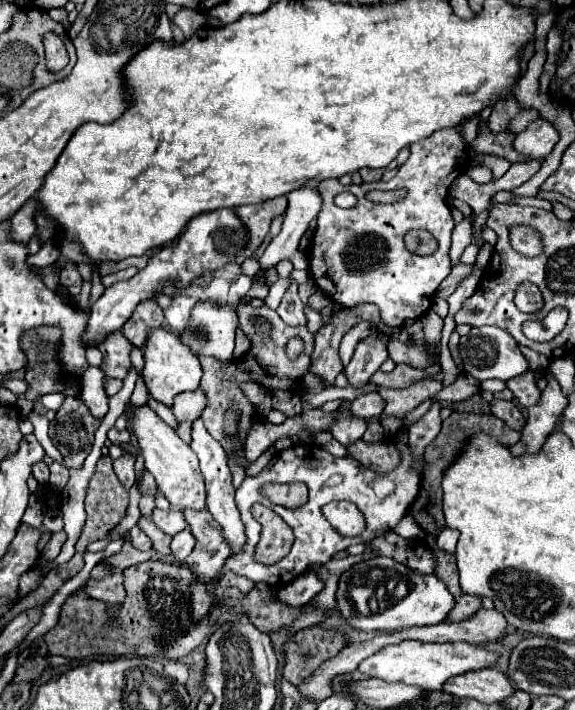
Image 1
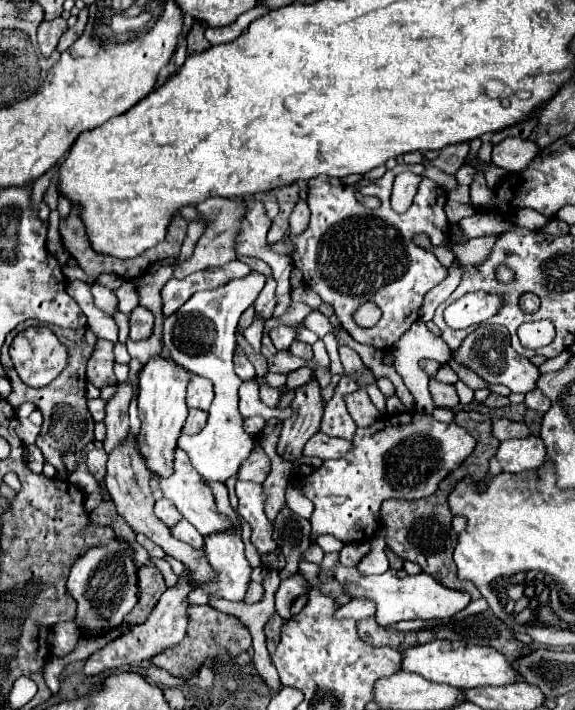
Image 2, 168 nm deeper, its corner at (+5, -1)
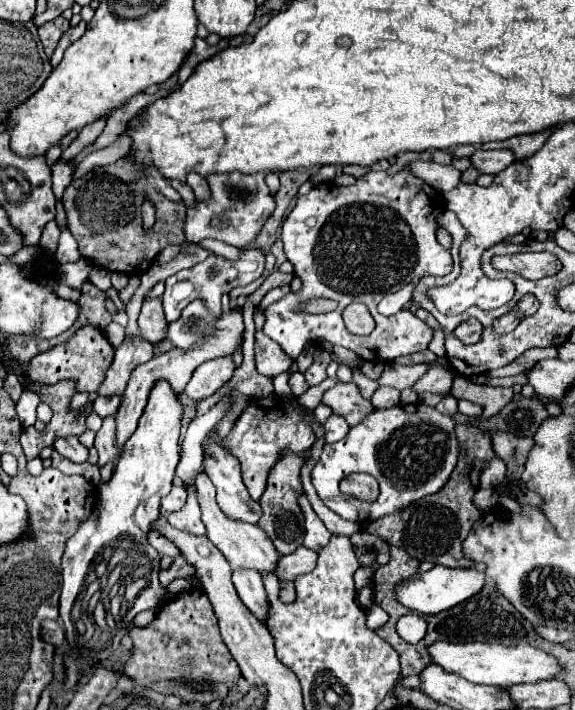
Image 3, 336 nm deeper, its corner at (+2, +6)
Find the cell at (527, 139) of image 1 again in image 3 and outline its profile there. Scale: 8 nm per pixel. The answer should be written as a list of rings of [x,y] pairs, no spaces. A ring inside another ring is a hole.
[[[476,149],[472,155],[470,155],[470,163],[472,167],[476,167],[482,175],[496,175],[500,173],[504,167],[508,167],[512,163],[512,151],[508,149],[502,149],[502,151],[482,151],[482,149]]]

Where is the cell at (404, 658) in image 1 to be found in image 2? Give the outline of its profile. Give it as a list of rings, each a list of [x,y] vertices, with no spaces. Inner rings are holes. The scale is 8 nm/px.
[[[433,640],[429,644],[419,644],[413,648],[405,648],[401,658],[401,670],[421,674],[429,682],[449,684],[455,688],[475,688],[475,686],[495,686],[495,684],[511,684],[517,680],[517,672],[511,668],[507,658],[501,652],[477,644],[465,644],[459,640]]]

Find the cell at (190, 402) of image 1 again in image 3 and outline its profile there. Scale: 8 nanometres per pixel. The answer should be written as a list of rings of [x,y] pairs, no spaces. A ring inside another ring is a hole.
[[[218,357],[218,359],[210,359],[206,363],[202,363],[190,383],[186,385],[186,395],[192,397],[194,401],[200,401],[204,397],[210,397],[212,393],[216,393],[224,383],[228,383],[232,379],[236,371],[236,365],[232,361],[232,357]]]

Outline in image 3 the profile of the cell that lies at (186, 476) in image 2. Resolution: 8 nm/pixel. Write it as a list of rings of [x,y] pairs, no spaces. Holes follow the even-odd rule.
[[[198,473],[196,487],[198,487],[198,503],[202,509],[202,521],[206,527],[206,537],[222,551],[222,555],[228,559],[230,567],[234,571],[236,569],[256,569],[258,573],[276,573],[280,553],[272,545],[270,537],[256,525],[250,525],[250,523],[246,525],[246,523],[228,519],[216,503],[216,489],[214,489],[212,481],[208,481],[208,475]]]

